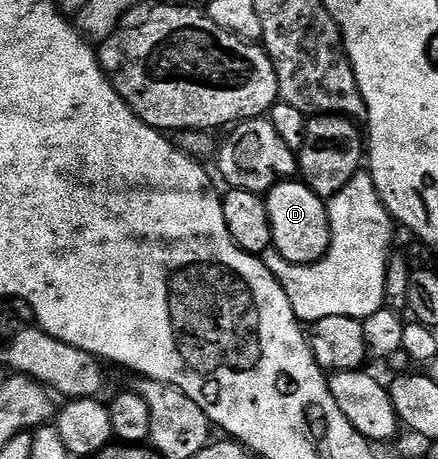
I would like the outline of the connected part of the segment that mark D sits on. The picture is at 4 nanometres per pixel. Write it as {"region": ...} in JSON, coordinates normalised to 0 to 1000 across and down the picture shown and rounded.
{"region":[[[660,392],[637,397],[612,416],[607,438],[616,462],[623,538],[653,566],[676,580],[696,580],[747,553],[758,529],[758,499],[749,486],[742,434],[728,431],[689,392]]]}

